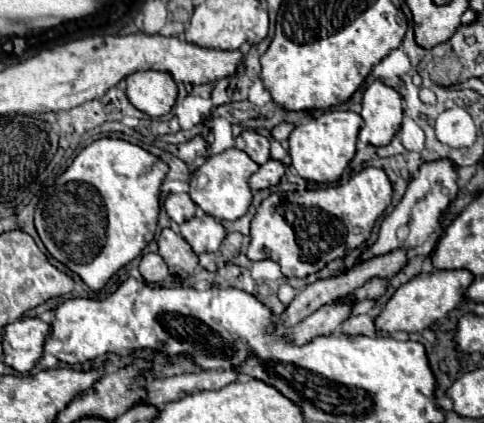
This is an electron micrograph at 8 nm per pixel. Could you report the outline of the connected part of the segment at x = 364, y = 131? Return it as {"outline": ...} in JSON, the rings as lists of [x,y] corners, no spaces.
{"outline":[[[375,80],[363,92],[361,118],[365,124],[359,132],[359,140],[373,146],[387,146],[401,126],[403,100],[397,90]]]}

